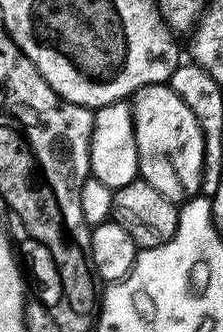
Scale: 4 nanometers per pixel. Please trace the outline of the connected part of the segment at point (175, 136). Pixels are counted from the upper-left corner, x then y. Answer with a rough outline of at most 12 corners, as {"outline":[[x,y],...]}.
{"outline":[[164,85],[131,98],[140,180],[201,193],[203,135]]}

